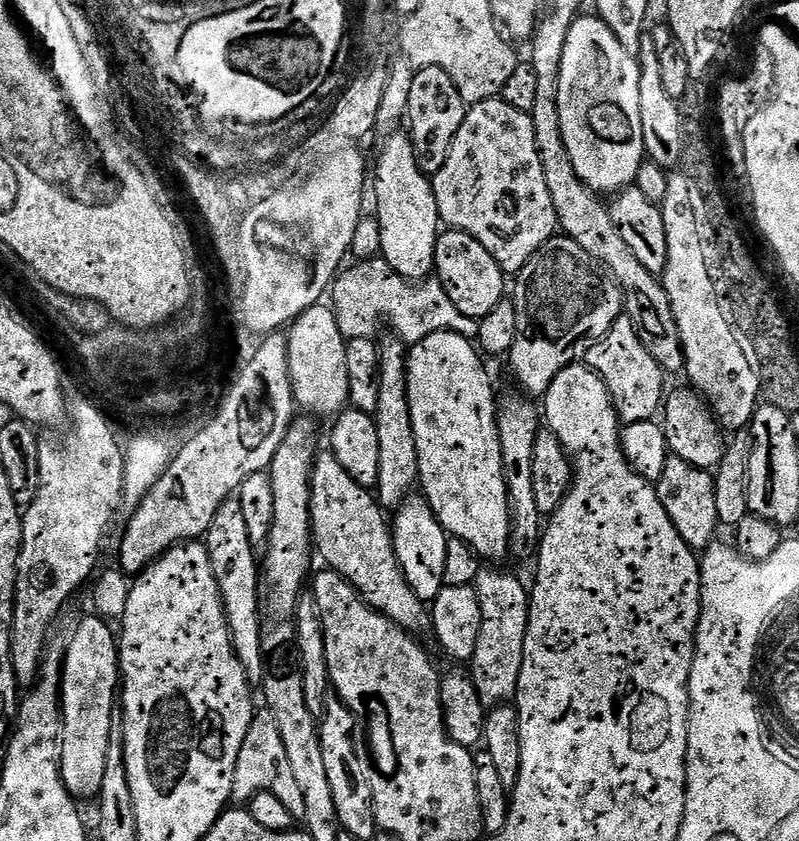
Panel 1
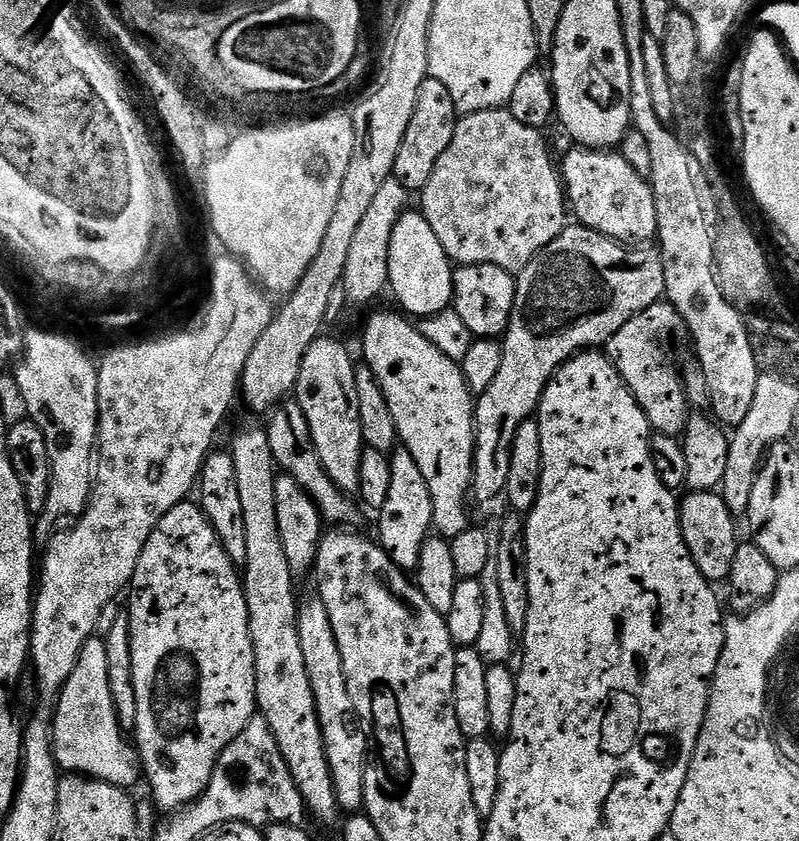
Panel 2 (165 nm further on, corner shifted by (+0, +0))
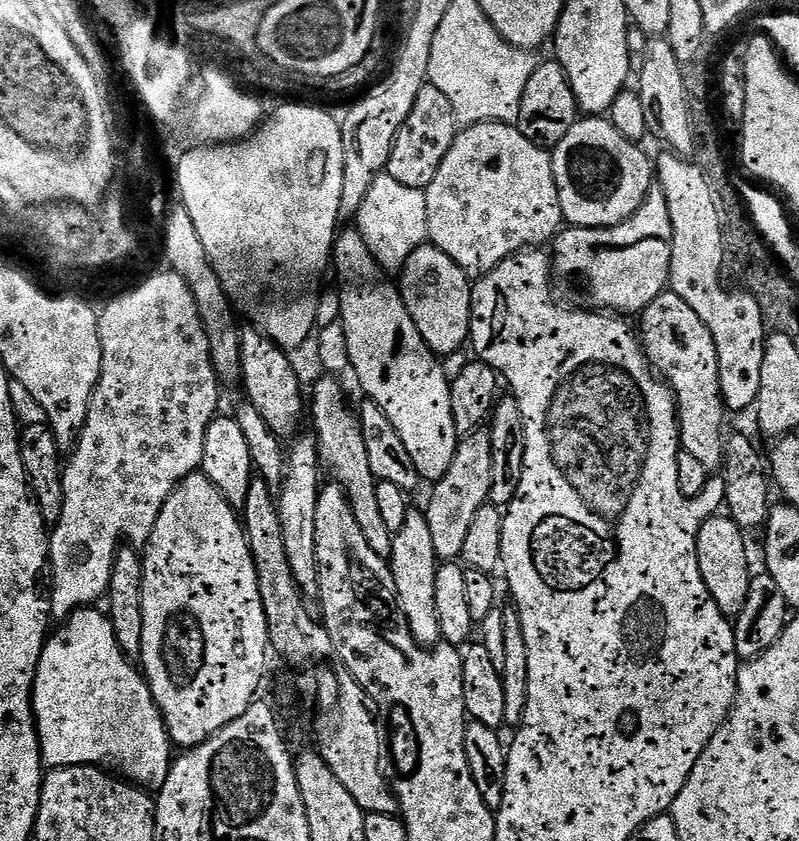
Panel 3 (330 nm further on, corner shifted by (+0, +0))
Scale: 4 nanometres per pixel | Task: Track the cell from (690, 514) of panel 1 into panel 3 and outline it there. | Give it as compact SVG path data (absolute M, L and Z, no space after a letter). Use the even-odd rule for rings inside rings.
M727 514L712 516L696 529L698 570L702 570L702 582L710 590L710 598L718 602L718 610L734 618L745 605L746 590L750 588L754 572L748 569L748 544L744 541L745 529L739 528Z

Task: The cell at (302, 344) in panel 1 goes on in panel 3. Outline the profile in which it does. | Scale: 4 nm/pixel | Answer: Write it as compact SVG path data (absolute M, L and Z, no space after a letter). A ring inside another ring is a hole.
M331 374L321 375L321 380L312 388L312 396L310 392L310 420L312 416L312 424L317 445L320 449L320 462L326 469L329 477L335 478L342 485L344 493L348 496L350 506L354 510L354 519L358 522L362 534L366 537L366 543L370 545L370 550L374 550L374 554L388 558L392 555L392 537L393 532L390 526L386 526L386 521L382 519L382 513L378 507L378 490L376 489L376 475L370 470L370 458L366 458L366 442L362 438L362 430L360 429L360 417L357 409L348 405L348 396L344 393L344 388L339 379Z

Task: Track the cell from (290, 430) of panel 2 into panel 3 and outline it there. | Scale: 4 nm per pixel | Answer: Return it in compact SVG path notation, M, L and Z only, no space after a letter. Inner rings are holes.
M248 326L241 331L240 380L244 384L243 395L256 407L258 414L262 414L262 422L266 422L273 434L281 438L295 437L300 419L306 416L306 396L300 393L300 376L288 356L291 355L285 349L279 348L269 336L255 327Z

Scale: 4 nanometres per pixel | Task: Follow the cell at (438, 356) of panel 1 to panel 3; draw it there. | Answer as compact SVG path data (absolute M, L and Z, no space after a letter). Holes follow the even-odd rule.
M354 226L341 231L332 246L332 260L336 264L336 276L340 279L338 291L340 293L340 319L346 334L346 350L350 350L352 372L360 383L363 395L372 400L394 422L394 430L398 430L406 451L418 470L421 481L435 482L440 480L450 470L450 462L454 462L454 454L458 437L454 426L454 410L450 402L452 386L444 373L444 365L435 352L431 352L418 334L418 326L414 326L414 318L404 305L400 297L400 289L378 266L374 254L366 246L366 238Z

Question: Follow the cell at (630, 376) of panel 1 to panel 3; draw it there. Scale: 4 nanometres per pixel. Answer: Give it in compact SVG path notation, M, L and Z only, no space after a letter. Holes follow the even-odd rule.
M671 290L654 298L654 302L639 313L638 320L638 335L648 361L676 398L682 451L698 458L709 470L719 469L724 462L726 409L718 378L718 350L710 330L706 330L706 322Z

